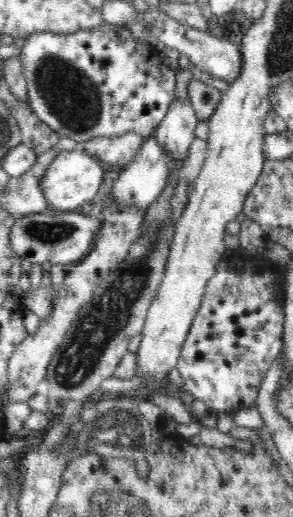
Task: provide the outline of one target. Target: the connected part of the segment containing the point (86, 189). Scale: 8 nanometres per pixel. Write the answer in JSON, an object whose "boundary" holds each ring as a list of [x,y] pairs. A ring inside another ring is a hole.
{"boundary":[[[82,149],[61,153],[53,159],[49,169],[45,171],[41,179],[41,192],[47,198],[49,208],[57,212],[68,212],[85,207],[91,203],[91,199],[97,195],[103,177],[107,174],[108,168],[99,159],[89,155]]]}

